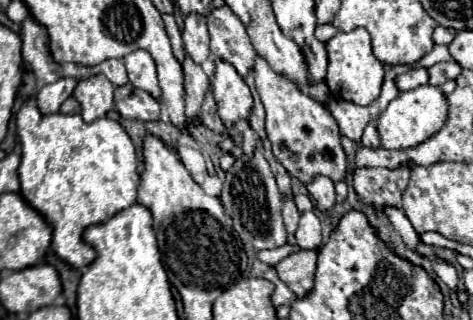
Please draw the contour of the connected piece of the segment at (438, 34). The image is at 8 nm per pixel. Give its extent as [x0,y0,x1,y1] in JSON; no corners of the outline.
[432,27,456,45]

